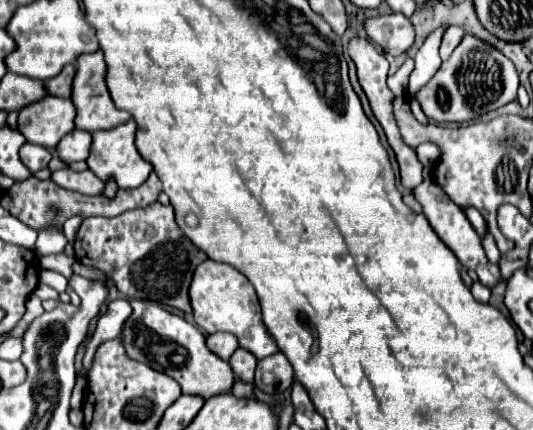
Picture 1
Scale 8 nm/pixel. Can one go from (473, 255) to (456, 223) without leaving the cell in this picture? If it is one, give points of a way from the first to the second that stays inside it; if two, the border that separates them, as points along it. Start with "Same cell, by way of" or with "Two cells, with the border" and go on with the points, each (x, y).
Same cell, by way of (466, 250)

